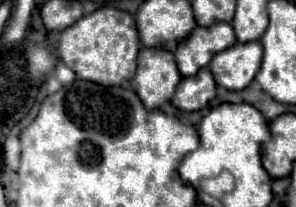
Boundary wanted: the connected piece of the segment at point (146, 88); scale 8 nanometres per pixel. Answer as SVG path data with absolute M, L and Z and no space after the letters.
M141 48L137 56L135 92L147 110L155 110L169 102L181 80L175 58L163 48Z

